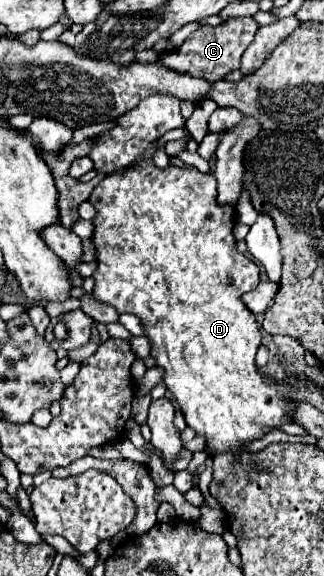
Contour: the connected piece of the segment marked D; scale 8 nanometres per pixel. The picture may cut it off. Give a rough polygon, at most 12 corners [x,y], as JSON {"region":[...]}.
{"region":[[213,174],[89,196],[93,296],[135,314],[213,452],[291,418]]}

